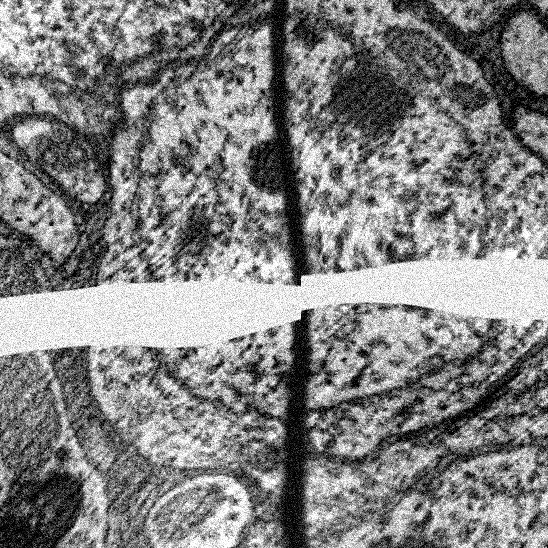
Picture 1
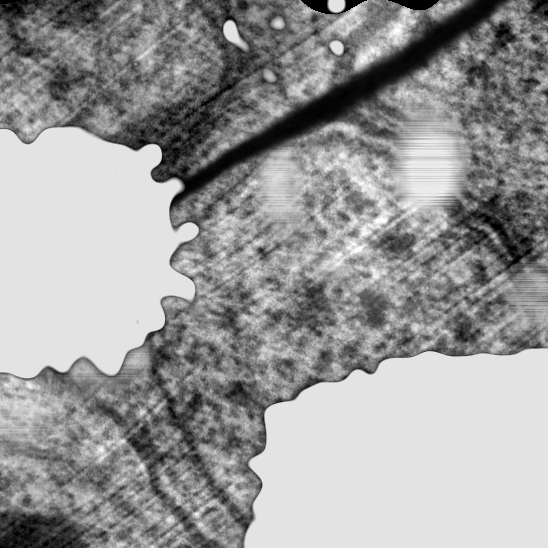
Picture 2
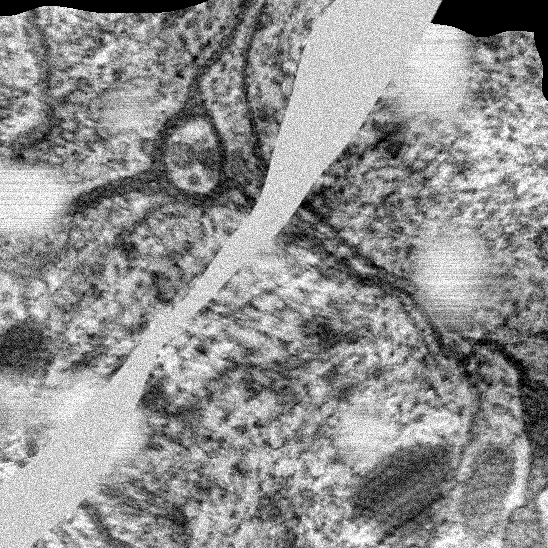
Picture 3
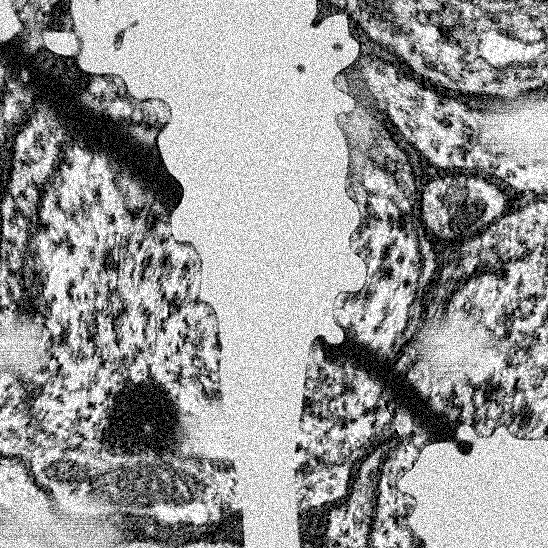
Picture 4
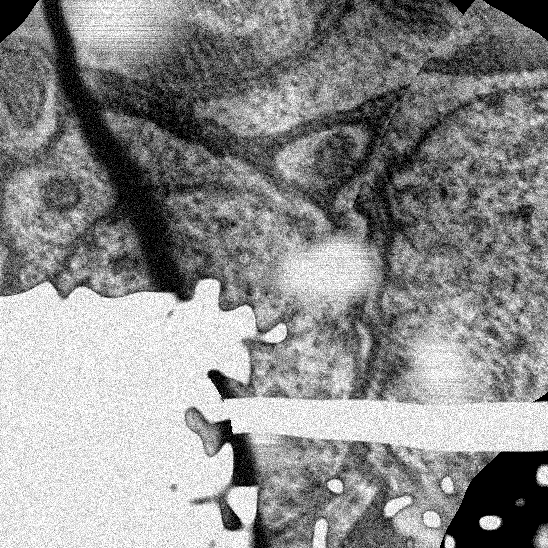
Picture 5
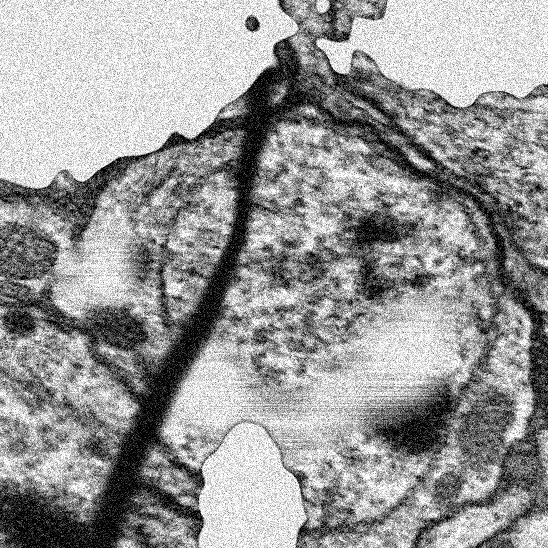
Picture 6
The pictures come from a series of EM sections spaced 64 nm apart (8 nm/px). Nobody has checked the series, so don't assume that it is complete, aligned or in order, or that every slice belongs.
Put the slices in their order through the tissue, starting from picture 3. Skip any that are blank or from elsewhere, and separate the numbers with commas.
3, 6, 4, 2, 5, 1

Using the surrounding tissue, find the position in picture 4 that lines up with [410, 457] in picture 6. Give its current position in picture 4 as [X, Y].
[98, 431]

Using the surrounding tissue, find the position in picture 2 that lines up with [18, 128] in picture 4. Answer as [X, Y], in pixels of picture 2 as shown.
[186, 522]

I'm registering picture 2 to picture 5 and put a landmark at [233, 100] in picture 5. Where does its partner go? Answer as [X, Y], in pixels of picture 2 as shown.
[225, 139]

